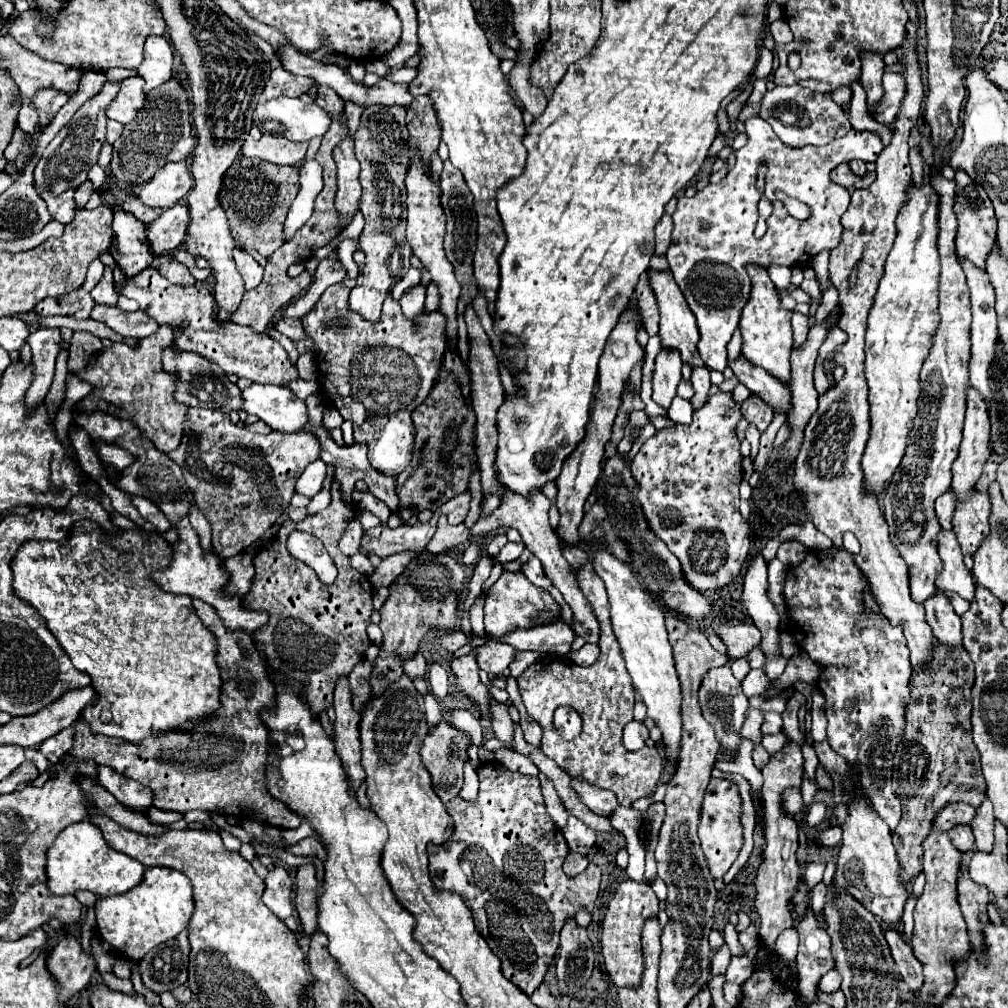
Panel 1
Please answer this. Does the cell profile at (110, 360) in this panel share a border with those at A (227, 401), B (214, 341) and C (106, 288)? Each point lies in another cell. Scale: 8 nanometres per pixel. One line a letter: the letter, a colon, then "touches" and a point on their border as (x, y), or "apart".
A: touches (171, 374)
B: touches (172, 327)
C: apart

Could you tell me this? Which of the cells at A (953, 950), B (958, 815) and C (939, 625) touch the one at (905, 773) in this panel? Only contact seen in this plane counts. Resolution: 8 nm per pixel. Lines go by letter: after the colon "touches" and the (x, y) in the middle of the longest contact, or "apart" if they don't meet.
A: touches (922, 850)
B: touches (949, 803)
C: touches (947, 643)

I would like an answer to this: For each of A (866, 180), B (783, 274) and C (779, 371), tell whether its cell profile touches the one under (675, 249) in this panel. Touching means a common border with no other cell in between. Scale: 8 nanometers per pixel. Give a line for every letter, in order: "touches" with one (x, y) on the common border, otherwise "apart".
A: touches (834, 182)
B: touches (779, 264)
C: touches (750, 287)

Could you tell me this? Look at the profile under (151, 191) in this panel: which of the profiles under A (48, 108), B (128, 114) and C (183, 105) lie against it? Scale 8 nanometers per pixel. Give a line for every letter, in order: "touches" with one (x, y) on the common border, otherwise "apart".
A: apart
B: apart
C: touches (159, 169)

